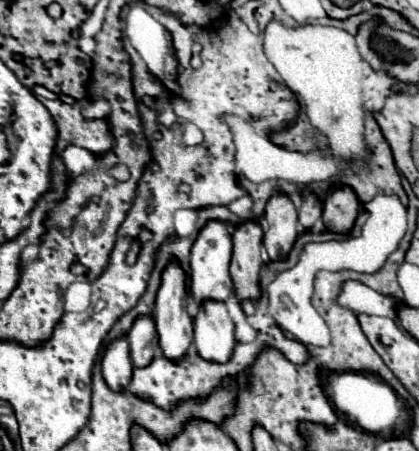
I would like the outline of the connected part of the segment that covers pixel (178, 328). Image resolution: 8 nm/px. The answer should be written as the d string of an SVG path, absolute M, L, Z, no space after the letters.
M170 263L166 269L164 269L164 275L162 275L162 285L160 285L160 291L158 291L158 297L156 297L156 313L154 313L154 323L156 323L156 331L158 331L158 343L160 343L160 349L162 349L162 355L166 359L170 359L172 363L178 363L190 343L192 343L192 319L186 311L186 275L184 271L178 267L178 263Z

